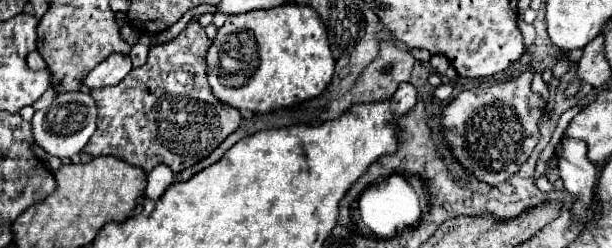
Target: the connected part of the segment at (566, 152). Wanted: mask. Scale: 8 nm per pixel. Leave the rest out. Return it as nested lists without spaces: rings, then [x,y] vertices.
[[[563,137],[557,145],[557,167],[565,189],[577,197],[573,203],[573,217],[583,219],[595,189],[595,165],[587,159],[587,145],[581,139]]]

